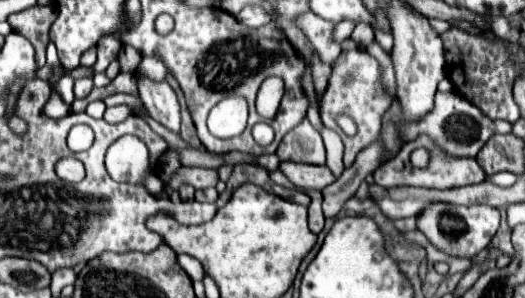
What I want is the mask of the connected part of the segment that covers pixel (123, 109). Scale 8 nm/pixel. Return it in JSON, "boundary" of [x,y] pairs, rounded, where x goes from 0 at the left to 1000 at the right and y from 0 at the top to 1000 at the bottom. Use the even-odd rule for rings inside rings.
{"boundary":[[[229,349],[229,356],[202,362],[202,383],[198,383],[198,396],[202,396],[206,409],[232,409],[232,403],[240,403],[248,383],[251,383],[248,356],[240,356],[240,349]]]}

